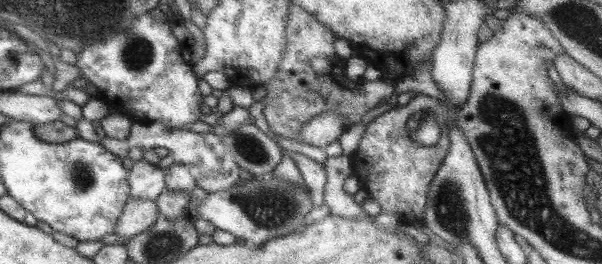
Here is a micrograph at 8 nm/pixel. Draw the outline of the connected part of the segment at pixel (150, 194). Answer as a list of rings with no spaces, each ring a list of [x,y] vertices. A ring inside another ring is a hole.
[[[143,159],[134,161],[131,169],[126,171],[126,180],[130,198],[155,200],[166,188],[165,170]]]

